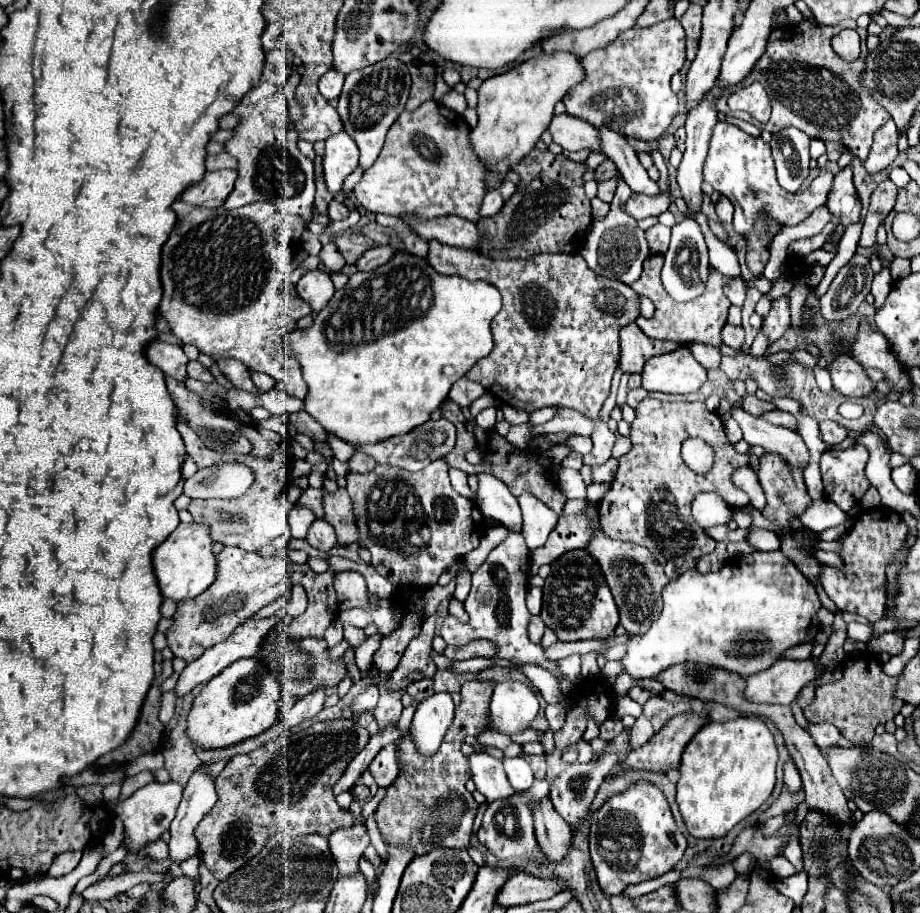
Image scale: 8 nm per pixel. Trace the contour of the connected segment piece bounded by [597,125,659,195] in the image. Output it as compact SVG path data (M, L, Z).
M605 125L597 127L599 139L603 145L603 151L607 151L607 157L615 161L617 169L623 175L623 181L631 187L633 193L645 193L645 195L655 195L659 191L659 185L649 179L647 171L637 159L635 149L627 143L627 139L613 129L607 129Z

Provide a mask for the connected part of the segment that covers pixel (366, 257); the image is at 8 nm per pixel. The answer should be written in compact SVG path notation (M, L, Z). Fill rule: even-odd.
M389 245L373 247L373 249L365 251L365 253L357 259L355 267L357 267L357 271L371 271L371 269L375 269L375 267L379 267L379 265L385 265L385 263L391 259L393 253L395 253L395 249L389 247Z

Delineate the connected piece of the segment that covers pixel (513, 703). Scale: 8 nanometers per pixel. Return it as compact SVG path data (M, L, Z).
M521 681L497 683L493 689L489 713L491 729L503 735L515 735L529 729L539 711L535 693Z

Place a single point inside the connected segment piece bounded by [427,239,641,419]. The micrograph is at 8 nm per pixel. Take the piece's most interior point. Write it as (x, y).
(562, 350)

